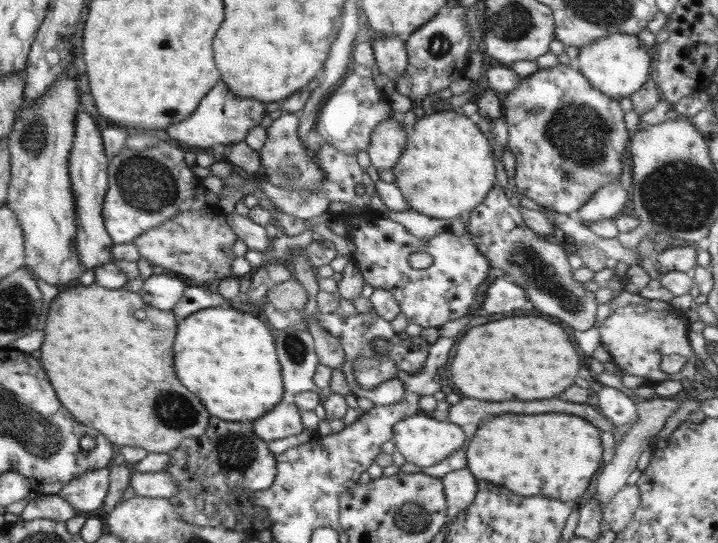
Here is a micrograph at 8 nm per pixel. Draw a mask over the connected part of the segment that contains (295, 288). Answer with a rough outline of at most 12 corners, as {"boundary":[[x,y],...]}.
{"boundary":[[294,278],[264,299],[276,310],[303,310],[308,294]]}

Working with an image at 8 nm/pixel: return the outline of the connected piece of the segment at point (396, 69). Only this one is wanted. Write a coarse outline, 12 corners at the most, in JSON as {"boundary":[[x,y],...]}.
{"boundary":[[384,36],[371,42],[380,72],[398,80],[408,64],[405,42]]}

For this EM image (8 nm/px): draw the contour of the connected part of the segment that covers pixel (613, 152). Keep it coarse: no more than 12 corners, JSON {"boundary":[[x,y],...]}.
{"boundary":[[558,63],[502,96],[515,190],[575,215],[622,174],[619,101]]}

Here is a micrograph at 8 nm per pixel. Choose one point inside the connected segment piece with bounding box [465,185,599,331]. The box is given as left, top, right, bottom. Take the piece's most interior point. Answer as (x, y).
(541, 268)

